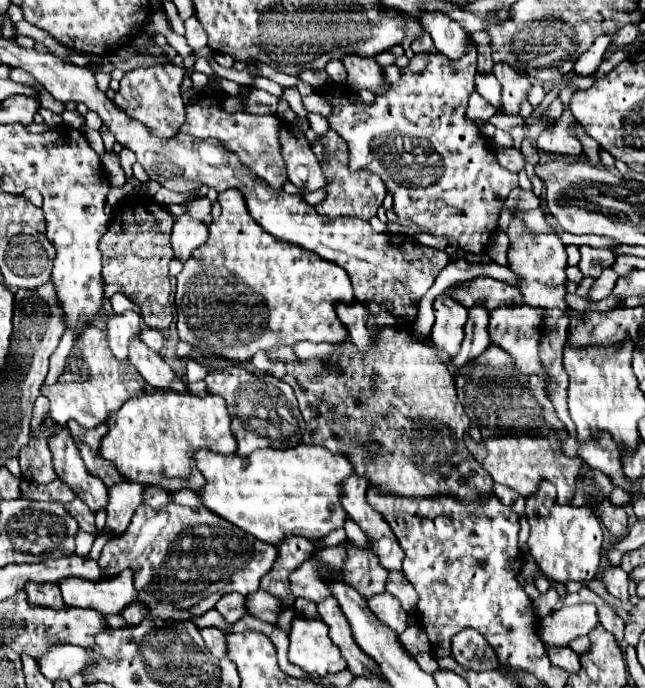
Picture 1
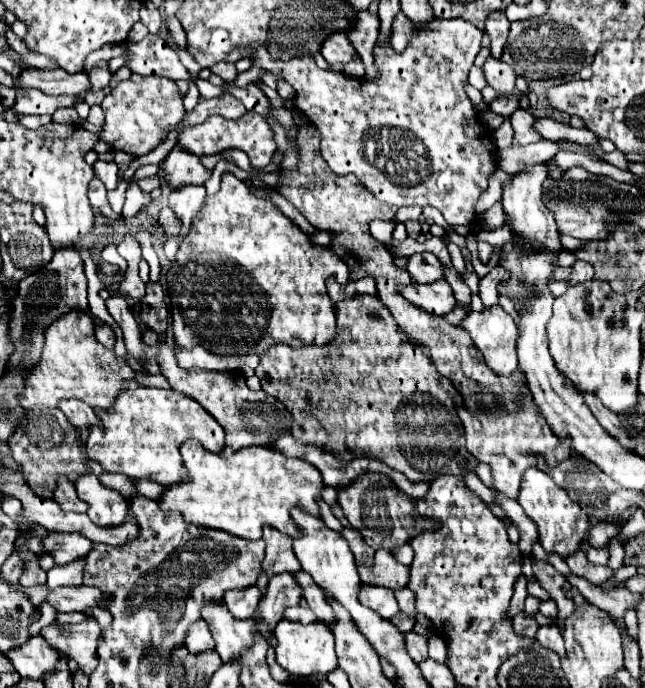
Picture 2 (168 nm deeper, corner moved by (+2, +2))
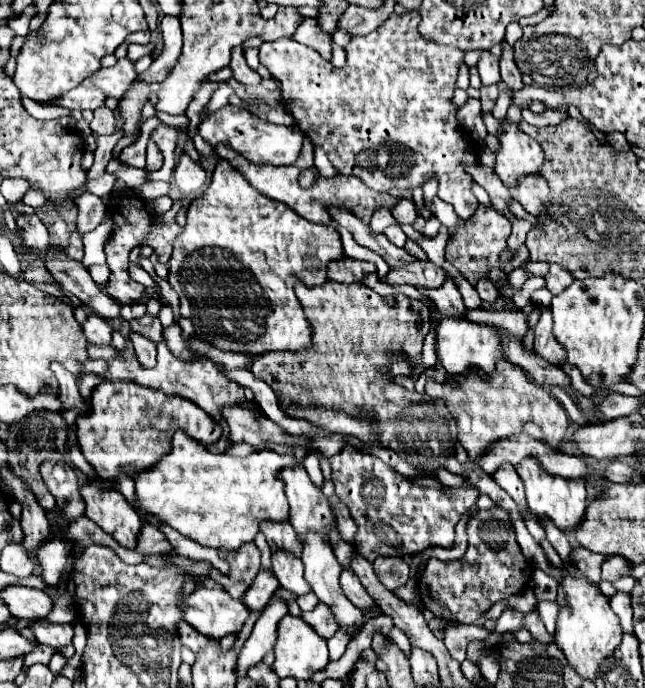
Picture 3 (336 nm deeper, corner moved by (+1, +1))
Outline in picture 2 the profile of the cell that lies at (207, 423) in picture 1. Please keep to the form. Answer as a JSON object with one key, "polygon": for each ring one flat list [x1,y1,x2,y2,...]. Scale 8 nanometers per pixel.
{"polygon":[[124,390,118,394,112,410,96,410,96,416,100,418,102,426,92,426,86,440,86,450,88,456,100,462,106,472,126,474,130,478,146,478,172,486,184,478,184,462,180,454,180,444,184,440,198,440,210,452,220,454,224,450,224,430,220,430,216,418,204,414,204,410,200,410,192,398,184,398,184,394,176,394,174,390]]}

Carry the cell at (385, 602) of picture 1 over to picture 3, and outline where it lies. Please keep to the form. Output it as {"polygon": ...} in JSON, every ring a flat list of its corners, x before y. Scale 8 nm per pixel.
{"polygon":[[343,569,343,571,341,571,341,581,339,581,339,583,341,583,341,589,345,591,347,599,349,599,355,607,359,607,361,611,375,607,375,601,369,597,369,593,367,593,365,587,361,585,359,577,357,577,351,569]]}

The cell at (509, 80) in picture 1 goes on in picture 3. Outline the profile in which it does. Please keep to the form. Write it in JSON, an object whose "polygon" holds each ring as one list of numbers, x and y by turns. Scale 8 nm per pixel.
{"polygon":[[481,51,481,59,477,63,477,69,479,69,479,75,481,75,483,85,493,85,493,83,499,83,501,81,501,75,499,75,499,59,493,53]]}

